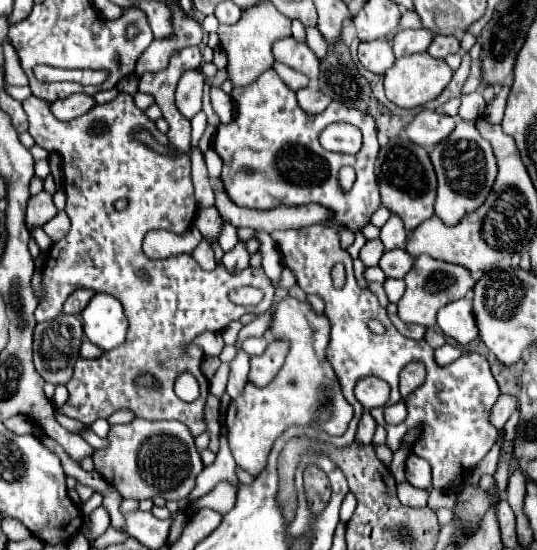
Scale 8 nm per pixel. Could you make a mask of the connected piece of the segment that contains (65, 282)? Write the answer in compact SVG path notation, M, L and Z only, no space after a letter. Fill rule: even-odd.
M119 93L113 101L109 101L105 105L95 105L87 115L83 115L79 119L71 119L71 121L55 119L51 113L51 103L45 99L39 99L35 95L31 95L23 101L23 109L29 117L29 135L33 137L35 143L48 152L59 153L63 159L65 195L67 195L65 211L71 219L69 233L61 241L53 243L53 247L47 253L45 267L41 273L43 297L41 297L39 307L35 311L35 319L41 323L41 321L49 321L49 319L57 317L61 313L61 305L65 303L65 299L77 289L105 291L105 293L113 295L115 299L121 301L121 305L125 309L125 317L129 319L129 331L127 331L125 343L121 343L119 347L115 347L111 351L105 351L97 359L77 359L77 363L73 367L73 377L67 383L69 399L65 401L65 405L57 405L57 411L61 415L83 421L85 425L91 425L95 419L107 419L115 411L131 409L135 413L135 417L149 419L149 421L153 421L153 417L157 421L161 421L161 419L181 421L189 427L193 437L201 435L205 431L203 405L205 405L205 399L209 393L209 381L205 379L205 375L199 369L199 365L203 361L203 349L189 343L189 339L193 341L197 335L201 335L205 331L219 333L231 321L239 319L245 313L255 313L255 315L265 313L273 301L271 279L265 275L263 267L247 267L243 271L229 271L229 269L205 271L199 267L199 263L191 255L173 255L169 259L149 259L143 253L143 249L141 249L143 237L151 229L165 229L165 231L171 231L177 235L185 233L197 215L197 201L195 201L195 193L193 193L191 161L189 161L187 153L159 155L139 143L133 143L133 139L131 139L133 127L149 129L153 133L153 137L163 145L169 145L169 137L165 133L161 133L155 127L155 123L133 103L133 97L129 93ZM95 123L103 125L101 133L91 133L91 127ZM117 199L129 201L125 211L117 211L113 207L113 203ZM241 285L261 287L265 291L265 299L257 307L239 307L239 305L229 303L229 299L227 299L229 289L241 287ZM183 343L187 345L187 351L181 351ZM151 367L153 367L153 379L157 381L157 387L137 387L137 379L141 375L151 375ZM181 371L193 373L199 381L201 395L193 403L181 401L174 393L175 377Z

